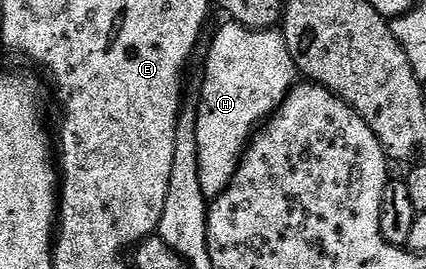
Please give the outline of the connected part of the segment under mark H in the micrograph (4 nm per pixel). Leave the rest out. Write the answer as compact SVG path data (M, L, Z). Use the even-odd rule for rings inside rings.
M232 19L226 20L226 22L226 25L225 23L218 24L217 34L214 36L214 42L211 43L210 53L203 64L205 78L200 78L199 81L201 89L201 106L198 109L199 182L203 189L203 195L208 199L218 197L220 193L227 191L227 187L239 167L241 157L245 153L245 147L248 145L250 137L257 132L262 123L268 121L273 116L273 112L283 103L283 99L289 94L289 90L293 88L299 77L295 63L291 59L291 51L287 51L284 32L278 31L276 28L249 29L246 25L241 25L238 21Z

